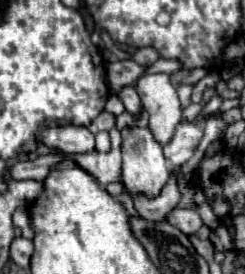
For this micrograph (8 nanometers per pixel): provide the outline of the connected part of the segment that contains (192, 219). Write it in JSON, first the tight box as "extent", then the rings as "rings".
{"extent":[168,207,204,235],"rings":[[[174,207],[170,213],[168,213],[168,223],[176,225],[178,229],[182,229],[186,235],[190,233],[196,233],[204,223],[200,219],[200,215],[194,211],[194,209],[178,209]]]}

